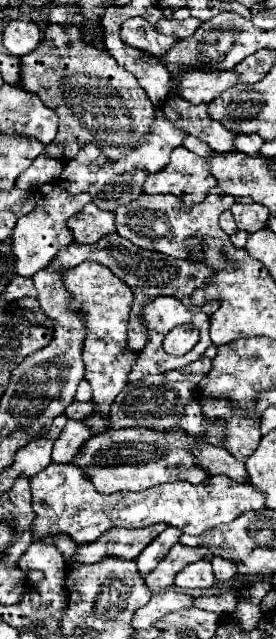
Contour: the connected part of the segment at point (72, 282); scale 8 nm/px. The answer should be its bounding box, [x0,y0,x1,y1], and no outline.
[64,262,138,434]

